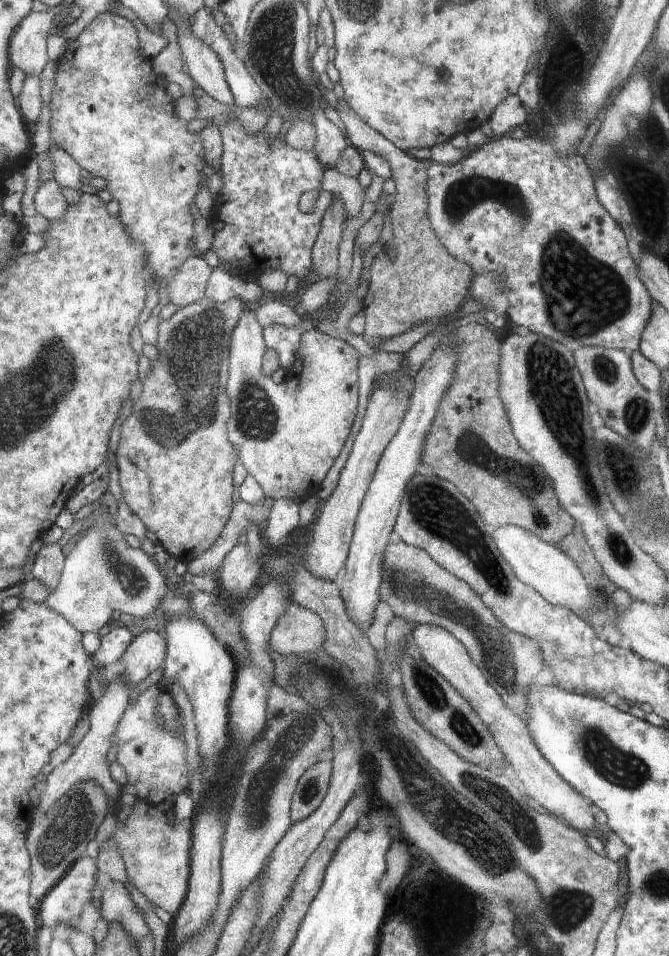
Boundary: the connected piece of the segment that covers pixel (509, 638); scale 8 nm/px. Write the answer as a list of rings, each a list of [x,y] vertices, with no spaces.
[[[404,541],[398,542],[387,542],[387,545],[384,547],[383,557],[381,560],[381,585],[379,586],[379,600],[382,602],[386,602],[388,606],[390,606],[390,610],[392,610],[393,615],[395,617],[401,617],[402,619],[408,618],[412,623],[419,624],[433,624],[440,625],[442,628],[445,628],[448,632],[452,633],[452,636],[455,636],[459,641],[463,643],[463,645],[467,648],[467,651],[471,655],[471,659],[475,661],[477,665],[482,669],[482,671],[486,674],[487,679],[490,683],[496,688],[499,692],[499,695],[503,697],[504,702],[507,704],[507,707],[510,707],[520,718],[525,722],[527,726],[527,713],[525,710],[528,708],[527,700],[525,696],[528,692],[528,684],[530,682],[534,682],[536,680],[536,676],[538,676],[538,672],[540,672],[540,668],[542,668],[543,656],[539,647],[538,642],[533,638],[528,638],[527,636],[522,636],[509,628],[506,628],[500,620],[498,620],[494,613],[487,607],[484,606],[482,599],[478,594],[476,594],[475,590],[472,590],[466,582],[460,580],[457,576],[454,576],[452,573],[449,573],[443,566],[440,566],[437,562],[432,560],[432,557],[421,548],[416,548],[415,546],[406,544]]]

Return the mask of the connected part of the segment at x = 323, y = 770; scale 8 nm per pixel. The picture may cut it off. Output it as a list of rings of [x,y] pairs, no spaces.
[[[316,761],[298,780],[291,800],[292,824],[310,816],[326,798],[333,775],[333,762]]]

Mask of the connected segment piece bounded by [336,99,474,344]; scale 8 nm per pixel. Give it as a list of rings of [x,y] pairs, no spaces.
[[[342,99],[338,101],[336,110],[344,124],[344,134],[350,147],[361,152],[366,150],[381,154],[389,162],[391,178],[396,183],[395,200],[390,208],[395,246],[394,258],[388,258],[383,250],[374,258],[369,268],[368,292],[362,301],[362,310],[366,317],[363,339],[369,344],[374,338],[392,340],[392,336],[404,336],[404,332],[412,332],[413,328],[424,328],[424,324],[432,324],[432,318],[446,319],[446,316],[450,316],[453,312],[464,312],[466,300],[473,297],[471,290],[474,273],[469,265],[448,252],[445,245],[441,243],[441,238],[435,235],[428,222],[425,192],[426,165],[422,160],[394,146],[378,131],[370,128],[370,125],[366,124]]]

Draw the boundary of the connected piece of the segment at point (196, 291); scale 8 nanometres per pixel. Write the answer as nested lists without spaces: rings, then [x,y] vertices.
[[[199,254],[188,259],[169,282],[168,290],[172,302],[180,307],[187,307],[204,300],[214,271]]]

